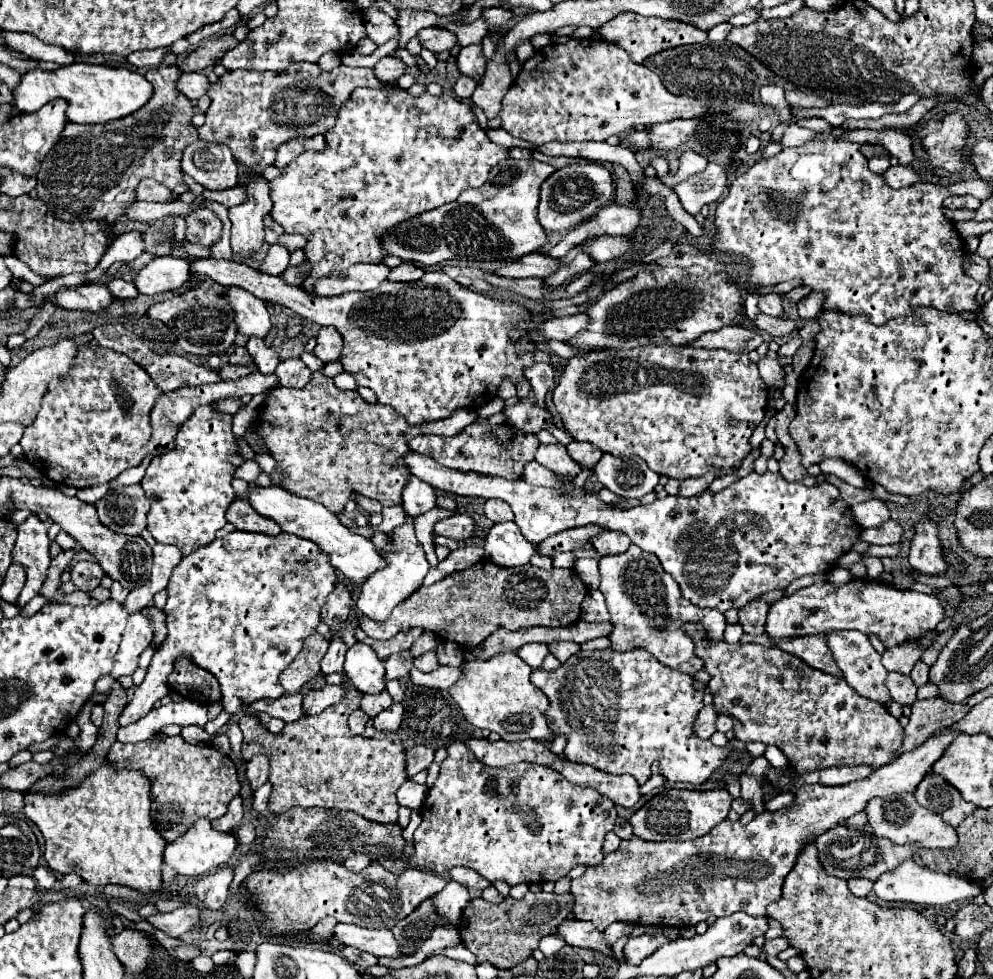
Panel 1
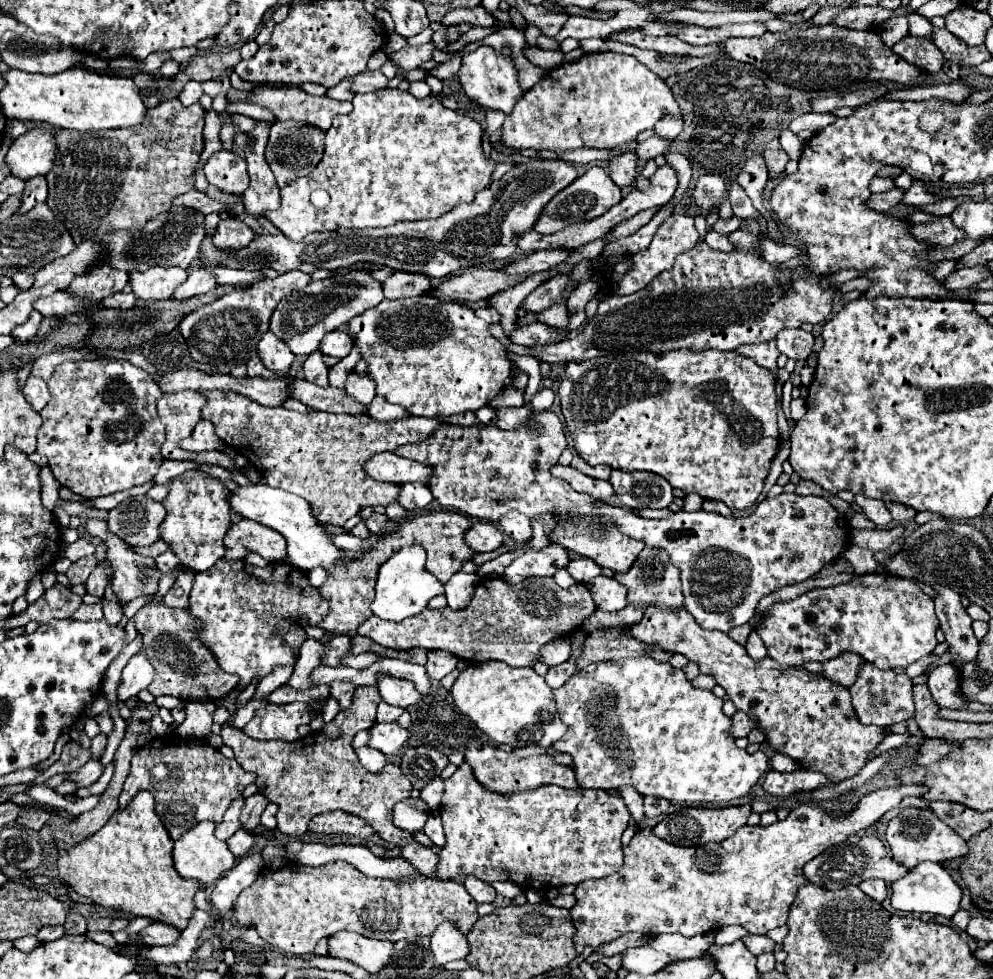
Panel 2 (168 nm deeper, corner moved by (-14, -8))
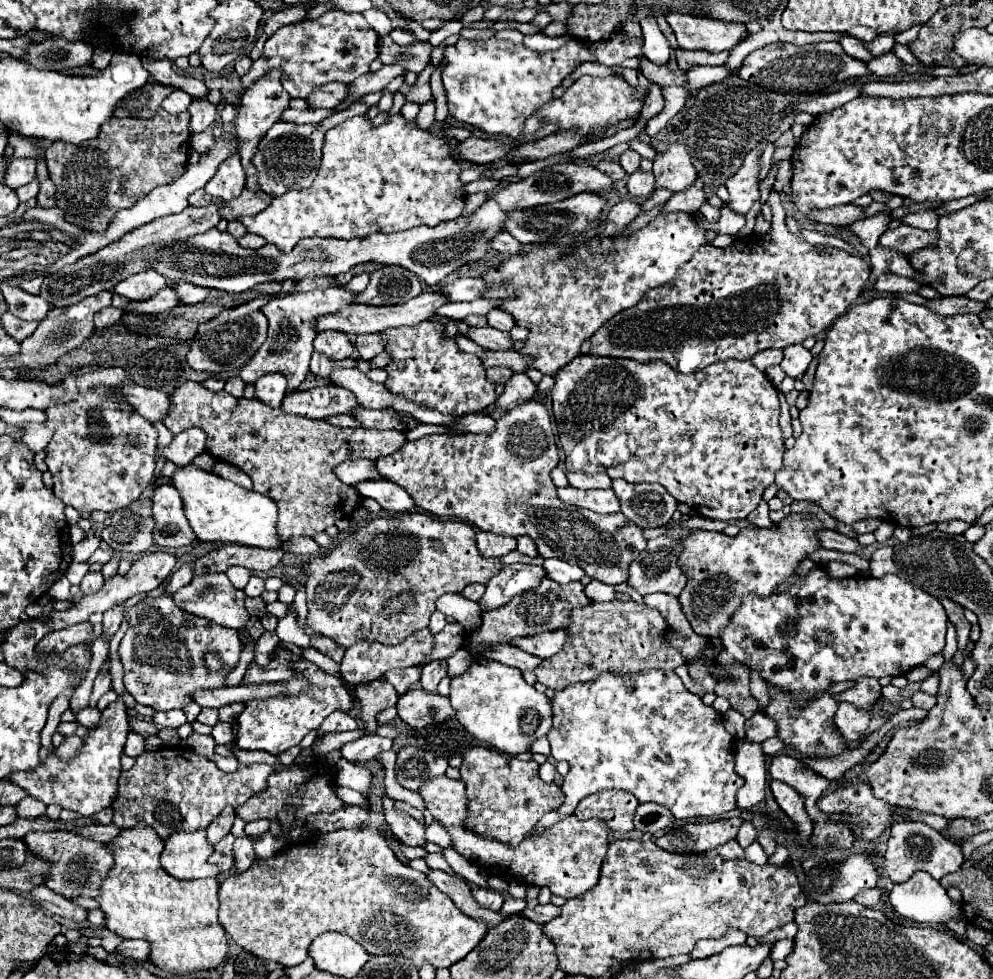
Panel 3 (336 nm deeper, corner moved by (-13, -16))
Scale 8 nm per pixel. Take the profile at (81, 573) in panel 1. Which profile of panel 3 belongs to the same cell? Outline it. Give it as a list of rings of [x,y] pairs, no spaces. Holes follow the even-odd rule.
[[[88,572],[82,582],[80,582],[80,590],[82,594],[90,594],[90,592],[98,592],[98,588],[102,588],[104,584],[104,576],[102,572]]]

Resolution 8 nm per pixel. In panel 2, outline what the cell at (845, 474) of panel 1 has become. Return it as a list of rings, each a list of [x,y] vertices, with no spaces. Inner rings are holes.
[[[855,494],[855,502],[863,510],[863,514],[877,524],[877,528],[885,528],[891,522],[891,514],[889,514],[885,502],[875,500],[875,498],[867,498],[865,494]]]

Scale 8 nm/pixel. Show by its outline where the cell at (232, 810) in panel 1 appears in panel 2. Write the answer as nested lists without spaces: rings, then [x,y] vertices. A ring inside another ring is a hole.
[[[239,798],[239,800],[235,800],[235,802],[231,804],[231,808],[225,812],[223,822],[215,828],[215,836],[217,836],[219,840],[229,840],[229,838],[241,828],[241,820],[239,820],[239,818],[241,818],[243,806],[245,806],[245,800]]]

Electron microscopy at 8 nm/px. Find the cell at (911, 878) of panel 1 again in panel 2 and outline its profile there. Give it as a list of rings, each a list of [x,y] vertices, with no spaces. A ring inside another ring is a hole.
[[[935,862],[917,864],[907,876],[891,884],[891,904],[895,910],[903,912],[929,912],[935,916],[939,914],[951,918],[961,908],[961,898],[963,888],[951,878],[951,874],[941,864]]]

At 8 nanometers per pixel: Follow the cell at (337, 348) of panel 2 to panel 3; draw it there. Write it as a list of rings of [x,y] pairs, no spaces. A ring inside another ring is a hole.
[[[326,330],[326,332],[318,332],[318,336],[314,338],[314,350],[326,354],[330,360],[344,360],[350,358],[354,346],[350,336],[346,336],[344,332]]]

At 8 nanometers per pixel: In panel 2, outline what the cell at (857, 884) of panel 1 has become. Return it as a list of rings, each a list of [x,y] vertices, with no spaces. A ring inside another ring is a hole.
[[[867,880],[867,882],[861,882],[859,888],[873,900],[877,902],[883,902],[885,896],[887,896],[887,886],[883,880]]]

